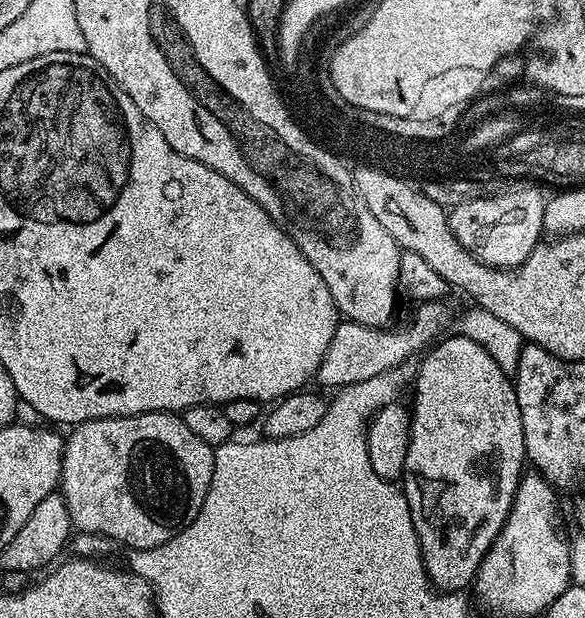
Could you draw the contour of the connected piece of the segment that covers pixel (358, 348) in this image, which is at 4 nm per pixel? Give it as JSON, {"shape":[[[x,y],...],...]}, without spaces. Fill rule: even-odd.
{"shape":[[[438,300],[417,303],[416,313],[401,328],[396,328],[397,326],[371,328],[351,322],[337,323],[334,338],[322,358],[320,369],[316,371],[315,383],[320,383],[321,389],[339,390],[354,382],[366,382],[366,378],[374,378],[374,374],[382,374],[386,370],[399,368],[401,364],[411,361],[413,359],[411,356],[415,352],[423,353],[441,335],[439,332],[447,326],[446,305],[447,303]]]}

